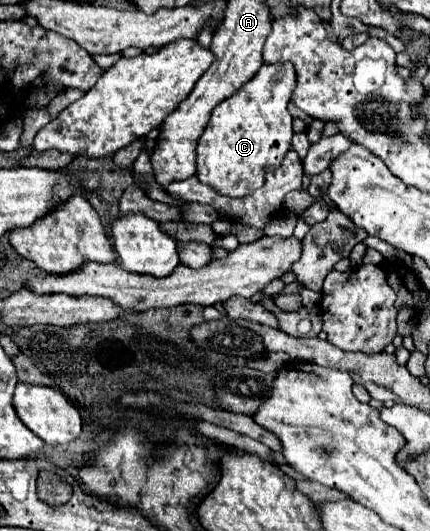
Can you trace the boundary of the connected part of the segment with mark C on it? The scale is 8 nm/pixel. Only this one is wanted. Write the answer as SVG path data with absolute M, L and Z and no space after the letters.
M275 63L275 65L263 65L255 77L245 83L233 97L221 101L199 137L197 145L197 179L205 185L209 185L219 195L227 197L245 197L251 195L255 189L259 189L265 183L265 173L269 167L279 167L285 159L287 151L291 149L291 113L287 111L289 97L295 89L295 71L291 63Z

